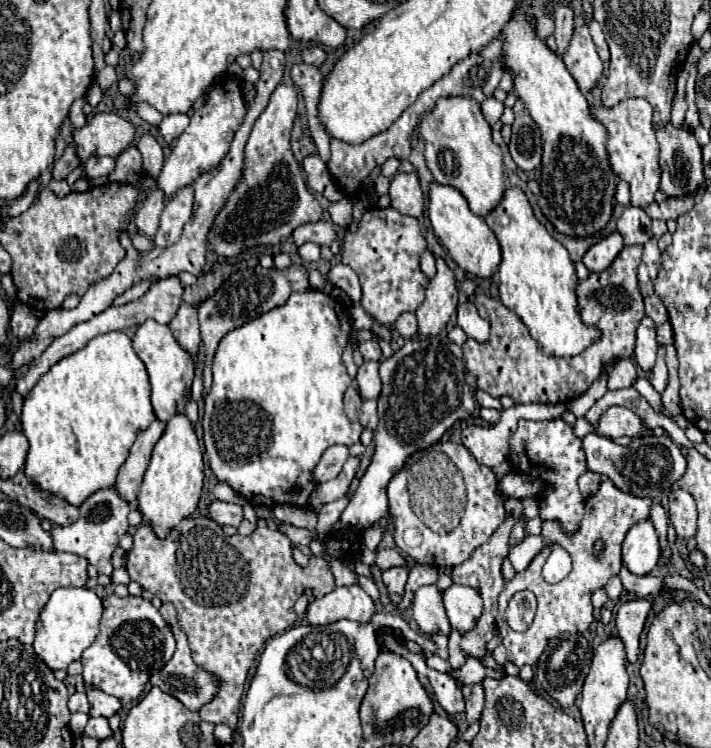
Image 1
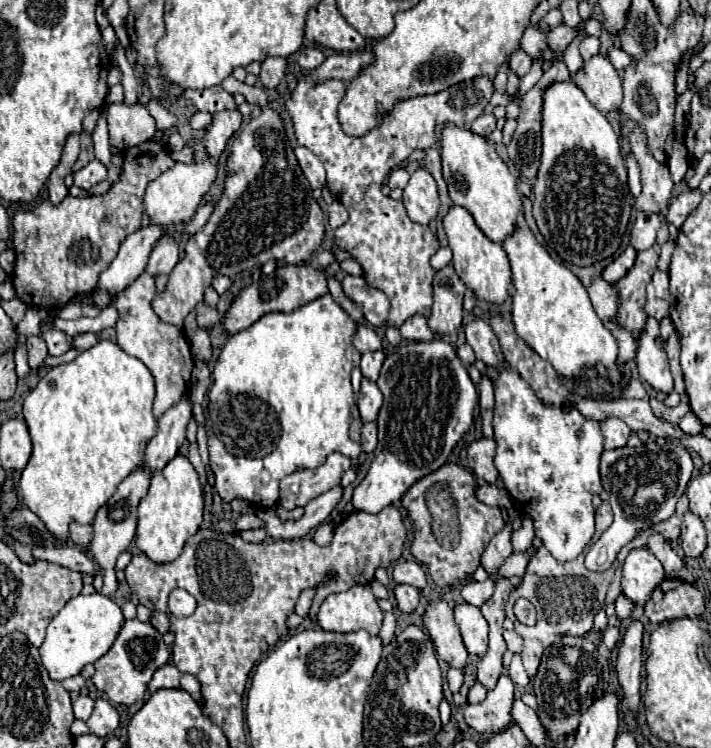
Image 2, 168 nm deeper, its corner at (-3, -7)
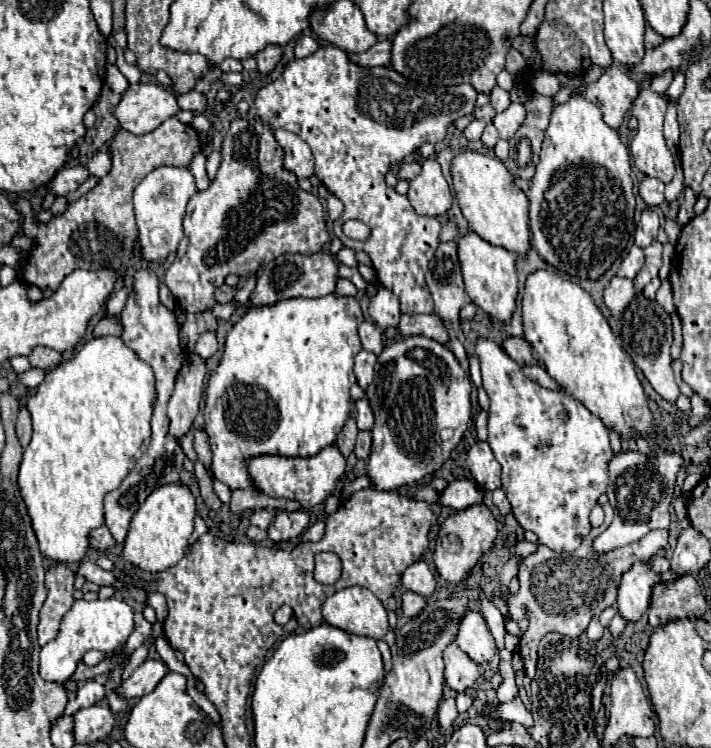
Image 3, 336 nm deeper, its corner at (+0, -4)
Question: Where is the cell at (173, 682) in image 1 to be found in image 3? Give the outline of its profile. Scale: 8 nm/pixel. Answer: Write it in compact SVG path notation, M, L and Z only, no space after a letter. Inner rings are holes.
M145 660L127 680L123 680L119 686L115 686L115 692L123 696L125 700L141 698L161 682L161 678L169 672L169 668L159 660Z

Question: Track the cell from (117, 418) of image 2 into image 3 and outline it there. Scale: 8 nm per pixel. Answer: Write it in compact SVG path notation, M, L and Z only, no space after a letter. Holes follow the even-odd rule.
M101 336L101 338L91 338L89 342L83 344L83 348L73 356L73 360L59 364L57 368L49 370L45 380L39 384L37 394L33 398L27 400L27 410L33 416L33 438L29 442L29 446L23 452L23 462L21 462L21 470L19 470L19 490L21 496L25 500L41 554L51 560L51 562L63 562L63 564L79 564L87 550L89 550L89 534L105 524L103 518L103 496L111 490L117 490L121 486L121 480L135 468L135 462L147 452L149 448L149 440L151 440L151 410L153 410L153 400L155 400L155 378L153 378L153 370L149 368L149 364L145 364L143 360L137 358L137 354L127 348L123 344L121 338L117 336Z

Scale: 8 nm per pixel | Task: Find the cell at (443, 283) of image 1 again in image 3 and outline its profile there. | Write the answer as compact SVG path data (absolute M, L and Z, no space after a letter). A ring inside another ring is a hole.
M455 240L439 244L433 260L429 262L425 280L435 302L435 314L439 314L445 324L457 320L459 310L469 302L469 296L463 288Z

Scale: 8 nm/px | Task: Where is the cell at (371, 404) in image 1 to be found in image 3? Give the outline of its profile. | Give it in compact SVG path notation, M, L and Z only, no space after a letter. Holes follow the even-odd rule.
M359 432L357 442L355 442L355 456L367 460L371 450L371 432Z

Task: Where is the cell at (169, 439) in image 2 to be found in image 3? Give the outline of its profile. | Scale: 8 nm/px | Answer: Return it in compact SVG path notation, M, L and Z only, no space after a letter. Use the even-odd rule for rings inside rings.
M189 354L177 376L175 392L169 400L167 410L171 420L169 430L175 438L181 438L187 430L191 430L191 424L199 412L199 402L203 400L205 376L207 376L207 362L197 354Z

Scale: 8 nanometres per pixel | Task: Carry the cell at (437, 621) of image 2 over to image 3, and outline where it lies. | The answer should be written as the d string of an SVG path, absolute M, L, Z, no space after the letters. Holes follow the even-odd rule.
M453 642L443 652L445 658L445 682L455 692L465 692L467 688L475 686L479 680L479 668L477 664L461 652L461 648Z

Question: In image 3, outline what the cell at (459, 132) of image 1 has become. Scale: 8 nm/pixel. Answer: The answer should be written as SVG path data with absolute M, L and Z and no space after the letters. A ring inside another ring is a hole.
M467 150L455 156L451 174L453 174L455 198L471 230L479 234L483 240L487 240L489 244L501 246L525 258L531 246L529 244L529 200L521 192L521 188L515 186L515 180L509 174L509 170L503 166L503 162Z

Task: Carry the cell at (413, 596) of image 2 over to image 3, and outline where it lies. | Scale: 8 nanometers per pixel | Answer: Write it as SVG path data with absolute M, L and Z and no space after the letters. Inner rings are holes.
M409 590L403 592L403 606L401 606L403 616L413 618L423 610L423 606L425 606L425 598L423 596L419 596L415 592L409 592Z

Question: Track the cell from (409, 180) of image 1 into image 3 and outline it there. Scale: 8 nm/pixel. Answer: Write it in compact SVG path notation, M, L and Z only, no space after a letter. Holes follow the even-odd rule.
M423 160L423 170L411 180L407 196L415 212L423 216L443 216L451 208L453 196L437 160Z

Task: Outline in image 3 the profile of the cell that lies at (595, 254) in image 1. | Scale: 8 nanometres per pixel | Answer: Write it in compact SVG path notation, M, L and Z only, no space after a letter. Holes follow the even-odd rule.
M633 246L633 248L629 250L627 258L623 260L623 264L621 264L617 276L621 276L621 278L635 278L637 272L643 268L643 264L645 264L643 250L641 250L639 246Z

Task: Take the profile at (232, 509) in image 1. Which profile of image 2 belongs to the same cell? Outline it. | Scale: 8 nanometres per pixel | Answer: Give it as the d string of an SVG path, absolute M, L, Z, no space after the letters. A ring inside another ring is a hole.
M240 515L234 521L236 531L244 531L244 529L256 529L256 527L264 527L264 521L260 521L256 515Z

